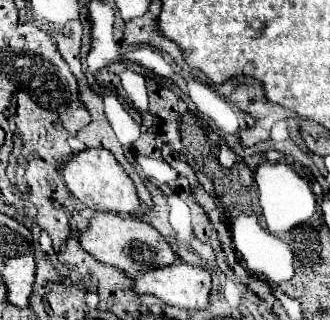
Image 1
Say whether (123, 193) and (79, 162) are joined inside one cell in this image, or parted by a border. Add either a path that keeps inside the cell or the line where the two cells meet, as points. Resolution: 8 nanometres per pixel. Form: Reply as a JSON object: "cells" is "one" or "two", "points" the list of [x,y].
{"cells":"one","points":[[105,173]]}

